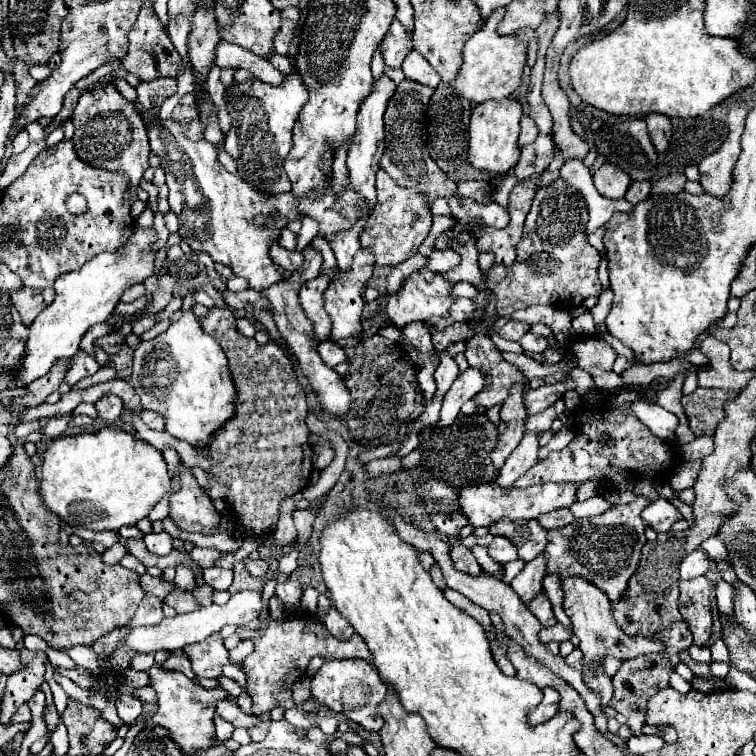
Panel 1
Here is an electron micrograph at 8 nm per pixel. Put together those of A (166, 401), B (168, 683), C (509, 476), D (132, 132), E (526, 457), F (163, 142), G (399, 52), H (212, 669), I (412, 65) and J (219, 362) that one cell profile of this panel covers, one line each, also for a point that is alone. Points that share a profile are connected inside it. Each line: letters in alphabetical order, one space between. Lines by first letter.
A J
B
C E
D
F
G
H
I

